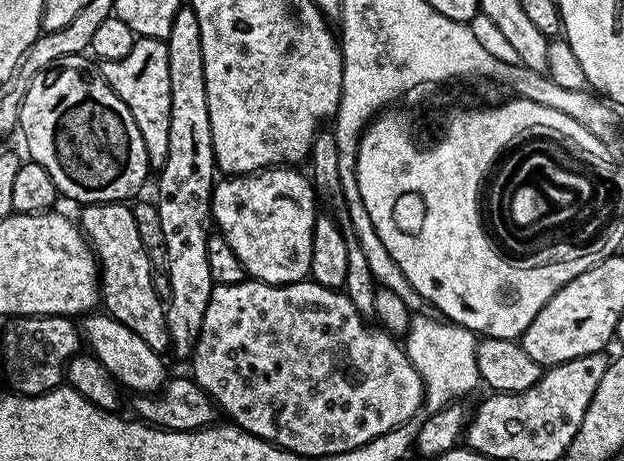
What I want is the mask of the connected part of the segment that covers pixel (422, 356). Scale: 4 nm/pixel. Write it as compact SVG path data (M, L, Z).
M411 317L410 328L404 335L405 352L422 377L424 406L430 412L457 403L480 382L476 364L479 339L474 331L434 318Z

